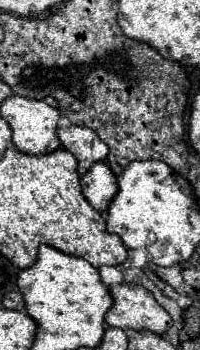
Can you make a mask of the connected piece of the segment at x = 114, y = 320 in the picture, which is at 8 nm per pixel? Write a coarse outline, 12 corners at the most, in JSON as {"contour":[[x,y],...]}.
{"contour":[[137,283],[111,287],[107,325],[165,333],[171,315]]}

